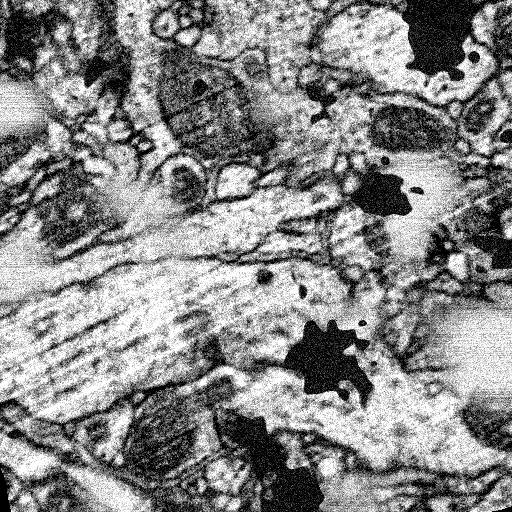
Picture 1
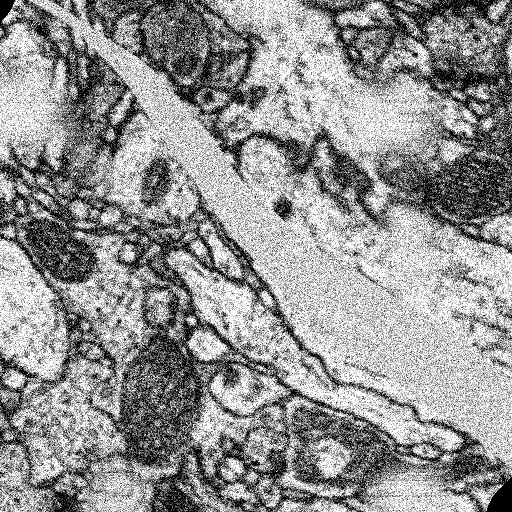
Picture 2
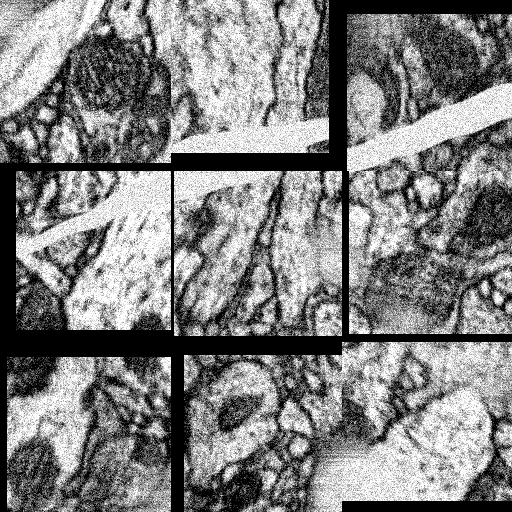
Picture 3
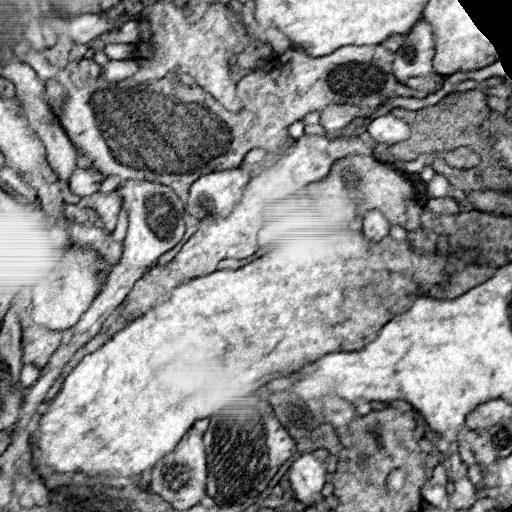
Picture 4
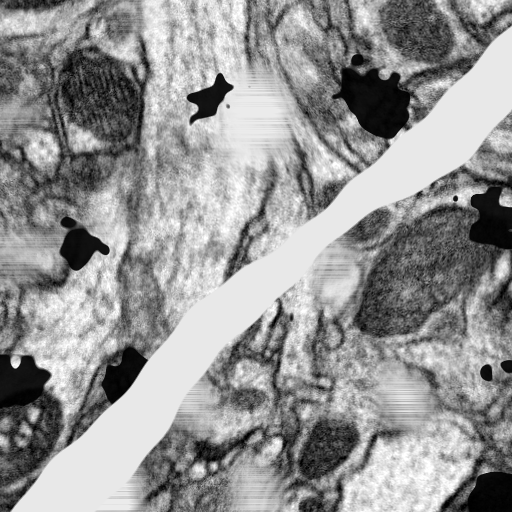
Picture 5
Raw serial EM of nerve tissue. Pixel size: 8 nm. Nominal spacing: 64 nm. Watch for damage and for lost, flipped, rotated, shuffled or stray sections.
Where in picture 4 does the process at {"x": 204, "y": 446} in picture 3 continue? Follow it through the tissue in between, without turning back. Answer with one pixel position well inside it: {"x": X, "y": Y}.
{"x": 357, "y": 182}

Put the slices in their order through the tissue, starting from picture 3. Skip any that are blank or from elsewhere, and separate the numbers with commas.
3, 2, 1, 5, 4

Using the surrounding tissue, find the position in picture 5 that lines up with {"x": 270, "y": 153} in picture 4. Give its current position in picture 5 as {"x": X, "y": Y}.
{"x": 326, "y": 351}

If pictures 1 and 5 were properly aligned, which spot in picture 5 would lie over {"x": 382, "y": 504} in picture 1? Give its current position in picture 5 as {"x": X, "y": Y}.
{"x": 2, "y": 300}

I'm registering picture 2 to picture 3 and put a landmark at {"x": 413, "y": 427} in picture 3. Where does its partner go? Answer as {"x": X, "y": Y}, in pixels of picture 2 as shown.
{"x": 57, "y": 313}

